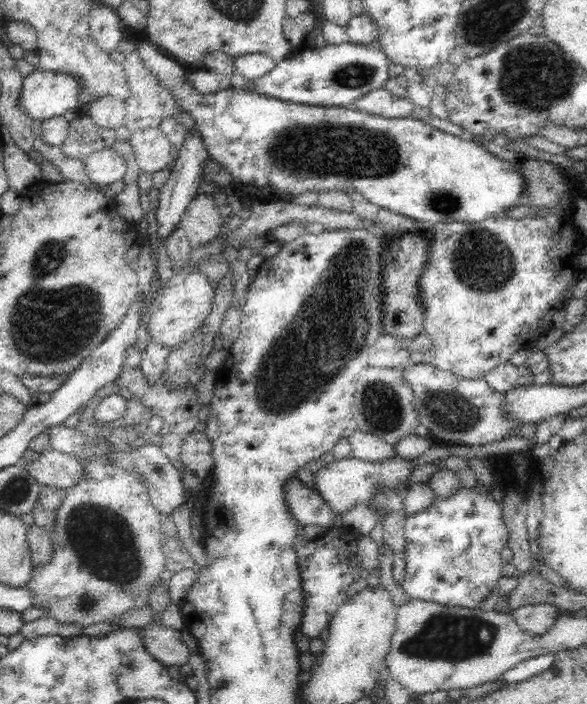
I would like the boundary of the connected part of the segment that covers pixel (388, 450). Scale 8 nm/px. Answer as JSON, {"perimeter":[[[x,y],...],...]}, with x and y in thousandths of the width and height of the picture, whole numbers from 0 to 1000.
{"perimeter":[[[600,608],[593,615],[600,649],[627,656],[658,656],[675,648],[675,638],[646,619]]]}

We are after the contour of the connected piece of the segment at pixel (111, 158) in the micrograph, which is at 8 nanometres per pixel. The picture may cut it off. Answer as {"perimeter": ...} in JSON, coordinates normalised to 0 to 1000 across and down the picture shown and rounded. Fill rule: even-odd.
{"perimeter":[[[177,210],[155,219],[145,229],[145,246],[157,261],[182,264],[208,257],[215,244],[215,229],[193,210]]]}

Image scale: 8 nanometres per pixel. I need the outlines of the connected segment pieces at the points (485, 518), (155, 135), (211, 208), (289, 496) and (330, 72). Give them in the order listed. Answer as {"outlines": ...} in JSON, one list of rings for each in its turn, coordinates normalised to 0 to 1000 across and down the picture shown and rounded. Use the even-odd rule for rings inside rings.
{"outlines":[[[[816,686],[811,692],[787,692],[763,707],[741,706],[729,722],[700,734],[692,733],[688,756],[693,774],[687,784],[692,804],[685,832],[698,854],[724,852],[756,861],[814,865],[857,818],[859,798],[852,784],[867,764],[857,722],[853,714],[842,712],[838,700]]],[[[269,179],[228,186],[221,202],[242,246],[276,243],[295,227],[290,222],[290,200]]],[[[349,274],[336,277],[320,290],[305,318],[317,330],[325,351],[341,352],[373,335],[380,314],[366,283]]],[[[491,679],[486,706],[501,739],[511,746],[537,744],[557,754],[566,751],[566,739],[574,729],[533,692],[525,692],[508,679]]],[[[646,57],[634,63],[583,60],[552,68],[514,67],[470,89],[457,105],[429,114],[431,124],[417,125],[474,142],[525,151],[591,152],[613,138],[641,128],[661,114],[664,88],[651,72]]]]}

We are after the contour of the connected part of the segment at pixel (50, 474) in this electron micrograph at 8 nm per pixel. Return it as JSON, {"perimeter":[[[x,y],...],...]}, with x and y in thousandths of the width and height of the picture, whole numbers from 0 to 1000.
{"perimeter":[[[89,636],[65,645],[58,656],[39,663],[72,690],[85,689],[109,696],[145,680],[148,669],[126,648]]]}

